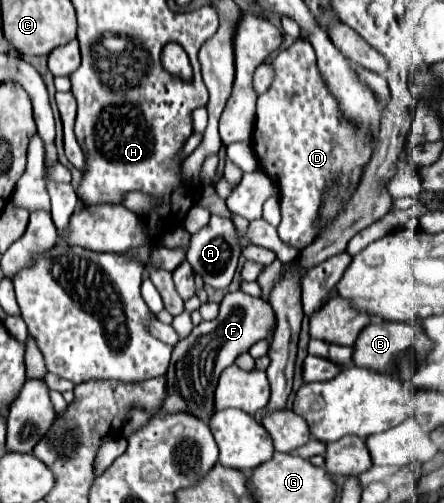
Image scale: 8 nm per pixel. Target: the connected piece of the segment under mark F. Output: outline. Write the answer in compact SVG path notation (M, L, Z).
M242 291L228 293L220 303L220 313L212 321L202 321L192 333L174 345L172 361L166 371L166 397L156 415L168 413L190 413L202 421L208 421L214 413L214 391L220 373L234 363L234 359L264 339L270 333L274 315L266 301L250 297Z

